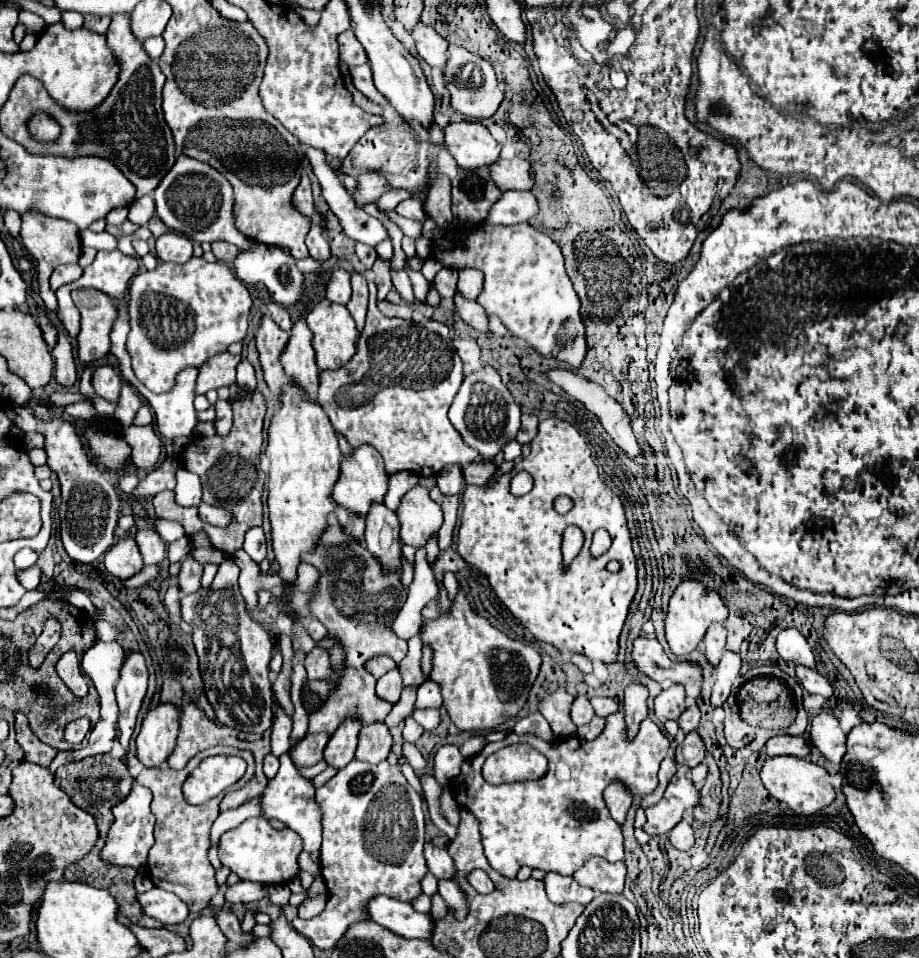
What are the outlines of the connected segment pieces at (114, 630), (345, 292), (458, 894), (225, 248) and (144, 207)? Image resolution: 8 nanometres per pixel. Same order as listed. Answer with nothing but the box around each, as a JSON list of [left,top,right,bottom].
[[94,619,120,641],[326,269,352,305],[438,879,468,921],[212,241,238,261],[128,195,154,225]]

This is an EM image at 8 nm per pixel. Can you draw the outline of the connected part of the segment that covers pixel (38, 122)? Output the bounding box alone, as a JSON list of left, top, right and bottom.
[26,111,62,143]

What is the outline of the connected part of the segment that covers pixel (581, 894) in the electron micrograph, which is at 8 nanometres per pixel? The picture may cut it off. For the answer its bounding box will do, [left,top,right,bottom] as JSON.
[544,873,594,905]

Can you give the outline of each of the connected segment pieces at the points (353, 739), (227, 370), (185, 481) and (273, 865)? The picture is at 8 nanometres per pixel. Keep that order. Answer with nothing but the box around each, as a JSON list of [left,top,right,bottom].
[[324,721,360,769],[194,351,240,395],[174,467,202,507],[218,817,302,885]]

